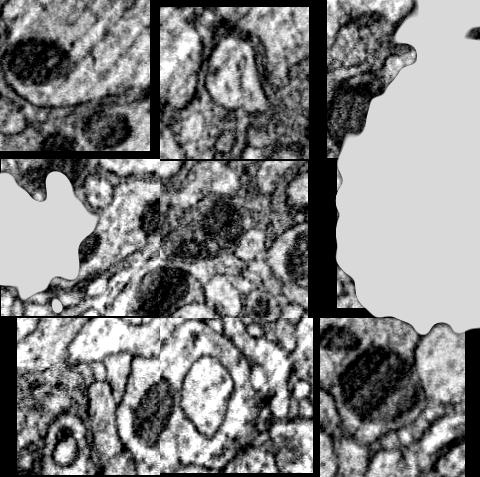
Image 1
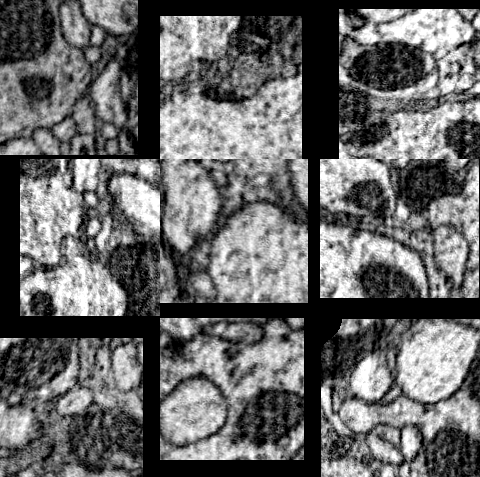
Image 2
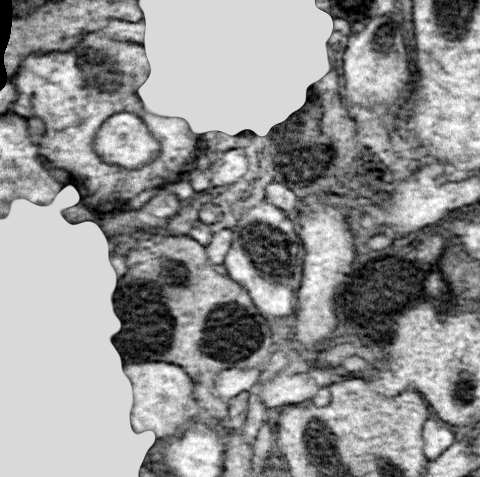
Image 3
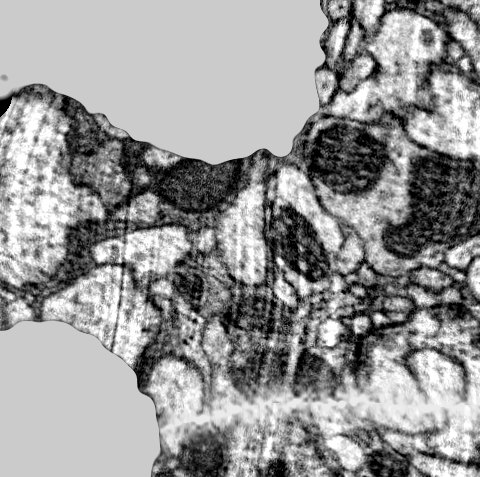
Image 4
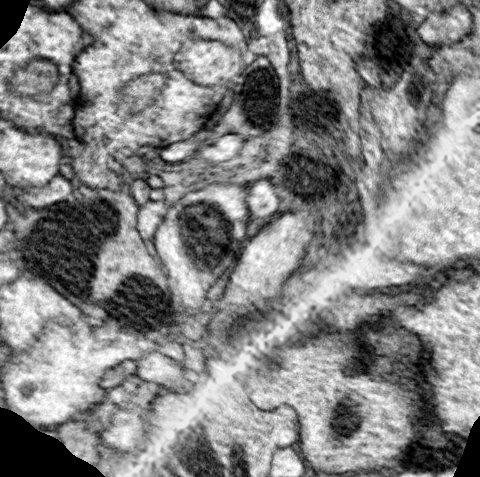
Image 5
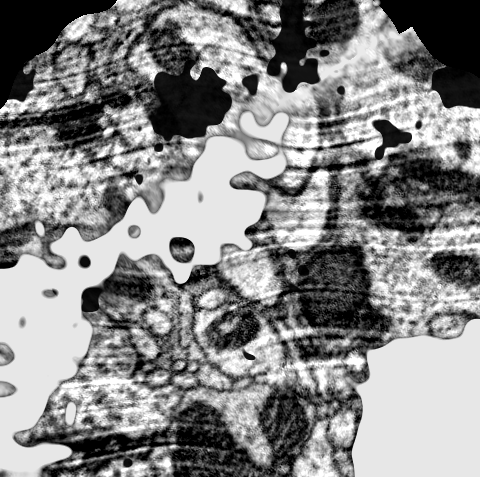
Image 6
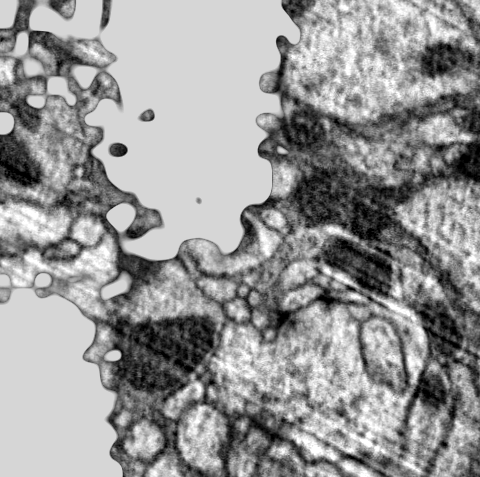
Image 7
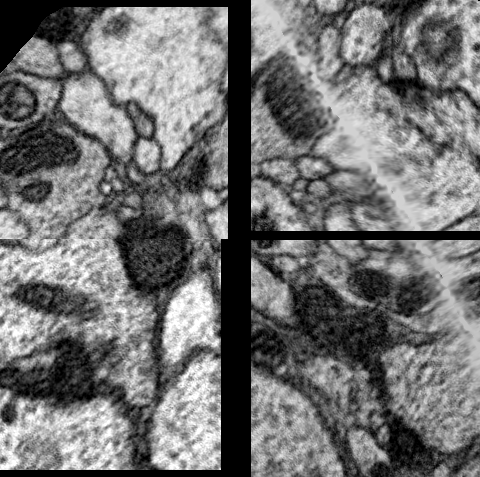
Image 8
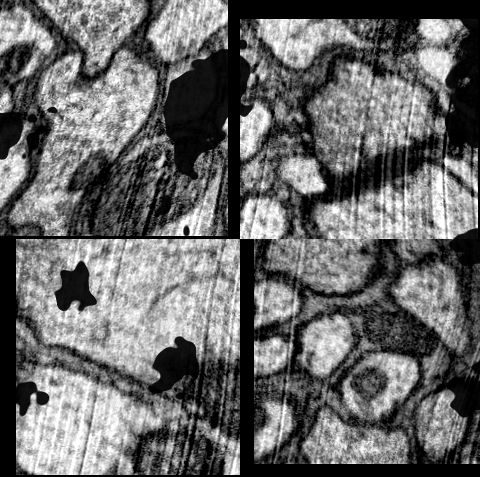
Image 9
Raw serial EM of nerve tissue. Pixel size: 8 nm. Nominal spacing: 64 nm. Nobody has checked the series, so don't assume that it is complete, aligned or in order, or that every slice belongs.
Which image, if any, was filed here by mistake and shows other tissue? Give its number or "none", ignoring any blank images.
9

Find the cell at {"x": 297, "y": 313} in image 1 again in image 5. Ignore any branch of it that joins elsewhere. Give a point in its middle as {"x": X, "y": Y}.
{"x": 139, "y": 190}

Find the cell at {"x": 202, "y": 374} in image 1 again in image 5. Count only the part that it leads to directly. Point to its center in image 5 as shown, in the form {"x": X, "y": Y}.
{"x": 143, "y": 89}

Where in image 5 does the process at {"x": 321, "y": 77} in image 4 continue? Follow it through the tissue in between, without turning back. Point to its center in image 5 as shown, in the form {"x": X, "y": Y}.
{"x": 155, "y": 369}

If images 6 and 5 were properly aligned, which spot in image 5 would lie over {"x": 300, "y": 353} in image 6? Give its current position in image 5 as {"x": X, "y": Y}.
{"x": 197, "y": 313}

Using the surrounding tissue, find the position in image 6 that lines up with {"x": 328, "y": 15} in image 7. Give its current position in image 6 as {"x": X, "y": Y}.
{"x": 298, "y": 112}

